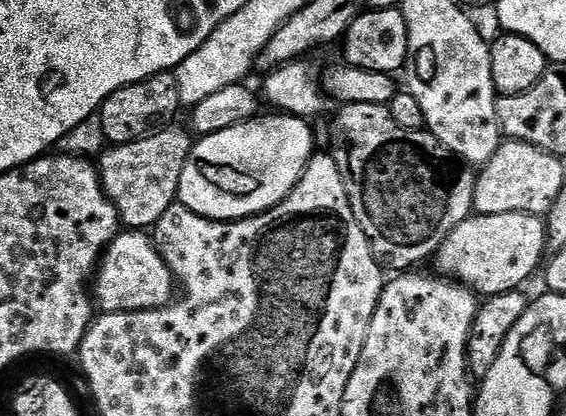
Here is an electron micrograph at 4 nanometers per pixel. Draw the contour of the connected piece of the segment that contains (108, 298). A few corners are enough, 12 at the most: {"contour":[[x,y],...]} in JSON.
{"contour":[[146,231],[119,232],[92,297],[102,313],[170,304],[174,274]]}

